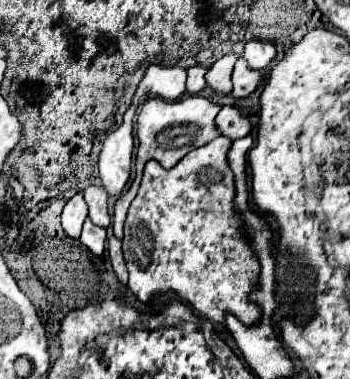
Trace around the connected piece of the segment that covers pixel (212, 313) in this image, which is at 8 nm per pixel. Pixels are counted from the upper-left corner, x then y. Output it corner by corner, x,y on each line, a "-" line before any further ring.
220,135
210,145
200,147
198,151
190,151
190,155
186,155
186,159
182,159
172,169
164,169
158,161
148,161
144,167
140,191
132,201
130,213
126,217
122,251
130,273
128,287
138,297
138,301
154,303
160,295
172,293
178,299
190,303
194,311
208,317
213,323
225,325
225,314
232,313
238,317
238,321
250,327
262,317
258,305
248,301
260,275
260,263
256,251
248,243
248,227
234,207
234,173
226,157
230,145
232,141

